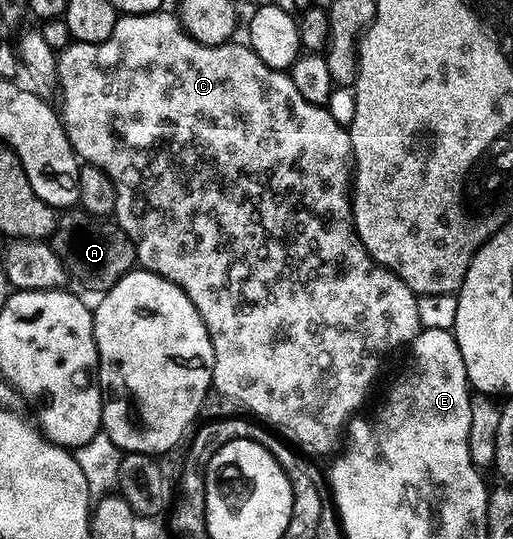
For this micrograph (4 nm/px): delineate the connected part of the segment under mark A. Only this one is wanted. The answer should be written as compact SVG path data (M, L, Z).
M69 210L57 221L57 229L53 231L51 237L51 247L53 252L61 260L61 265L65 267L66 273L73 276L81 284L86 284L89 288L94 288L97 294L104 294L109 291L119 278L123 278L129 272L134 271L137 251L133 248L133 240L123 231L116 222L110 222L105 218L98 218L89 215L84 210Z

